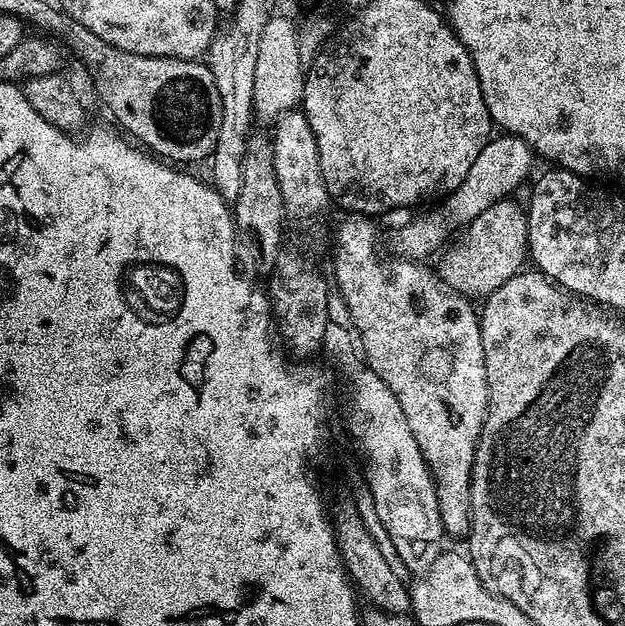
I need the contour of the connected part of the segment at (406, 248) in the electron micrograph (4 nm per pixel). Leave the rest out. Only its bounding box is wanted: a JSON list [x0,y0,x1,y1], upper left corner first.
[395,134,534,262]

